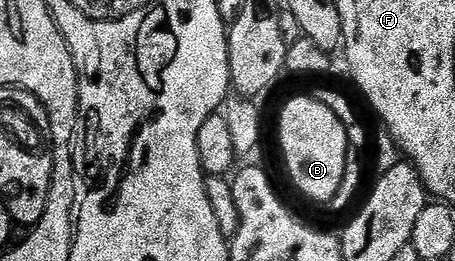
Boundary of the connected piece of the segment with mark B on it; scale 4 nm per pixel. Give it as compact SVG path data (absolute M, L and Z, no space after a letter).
M315 95L296 96L285 102L280 112L280 152L293 186L306 199L327 205L334 194L338 194L346 174L346 126L342 126L338 114L334 114L330 106L322 106Z

